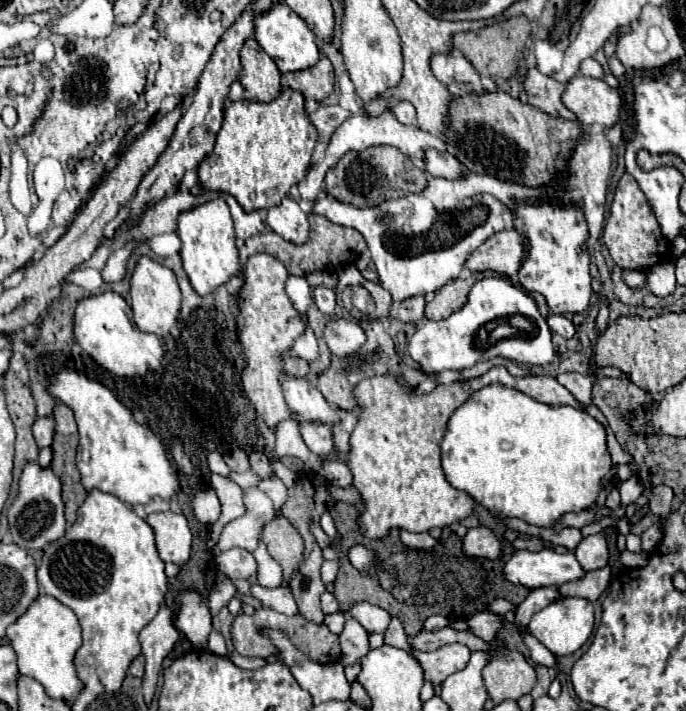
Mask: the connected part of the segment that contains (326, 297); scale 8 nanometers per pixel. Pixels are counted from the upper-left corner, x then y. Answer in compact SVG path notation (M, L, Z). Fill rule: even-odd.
M317 286L313 294L315 294L317 308L327 316L335 316L335 290L325 288L325 286Z

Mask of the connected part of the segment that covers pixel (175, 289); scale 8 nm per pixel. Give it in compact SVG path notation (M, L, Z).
M141 258L131 276L131 310L135 314L135 324L141 332L151 332L159 338L169 336L169 330L177 322L181 312L181 292L175 274L167 266L151 258Z

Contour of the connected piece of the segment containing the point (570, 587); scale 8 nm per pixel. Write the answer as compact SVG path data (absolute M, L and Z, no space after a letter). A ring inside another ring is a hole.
M606 565L601 570L587 572L577 582L567 582L567 584L559 586L559 590L563 596L579 596L579 598L587 598L587 600L595 602L599 598L599 594L609 588L609 582L611 582L611 569L609 565Z

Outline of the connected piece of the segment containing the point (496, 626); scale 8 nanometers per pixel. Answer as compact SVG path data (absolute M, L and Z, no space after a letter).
M479 612L477 616L467 620L471 632L477 634L479 638L483 638L485 642L491 642L497 638L497 634L503 628L503 622L505 622L505 618L499 614L493 614L493 612Z

